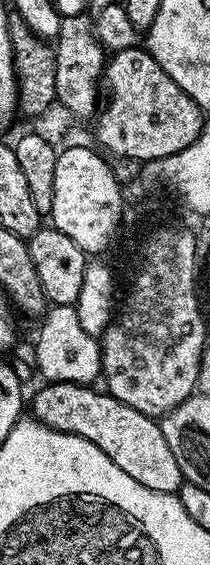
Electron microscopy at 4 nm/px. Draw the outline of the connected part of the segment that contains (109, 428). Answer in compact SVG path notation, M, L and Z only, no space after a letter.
M45 382L43 386L30 399L31 418L39 419L55 431L71 433L90 441L102 449L102 453L106 453L106 457L110 457L122 473L130 473L138 485L146 485L146 489L167 495L179 492L186 480L178 461L174 461L174 453L170 453L170 445L166 445L166 437L157 420L138 413L138 409L130 409L130 405L122 405L122 401L110 394L94 393L89 386L56 382Z

